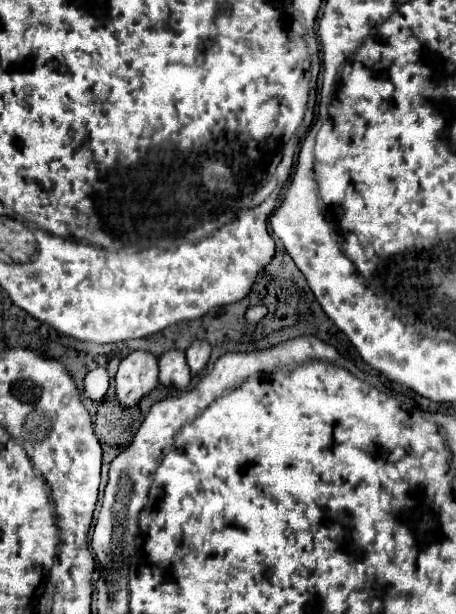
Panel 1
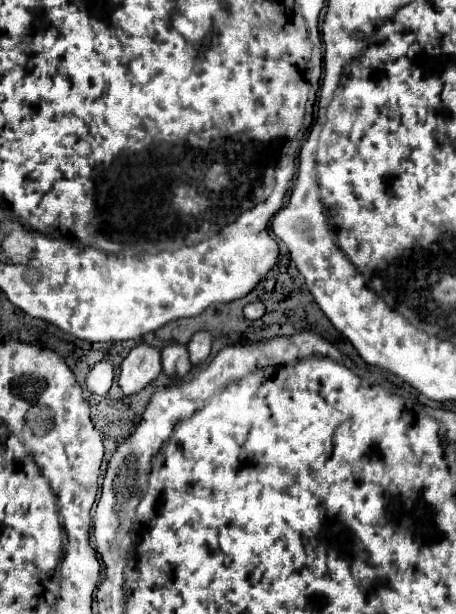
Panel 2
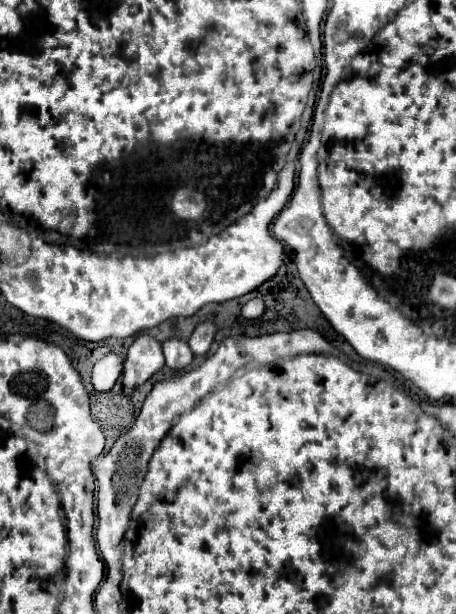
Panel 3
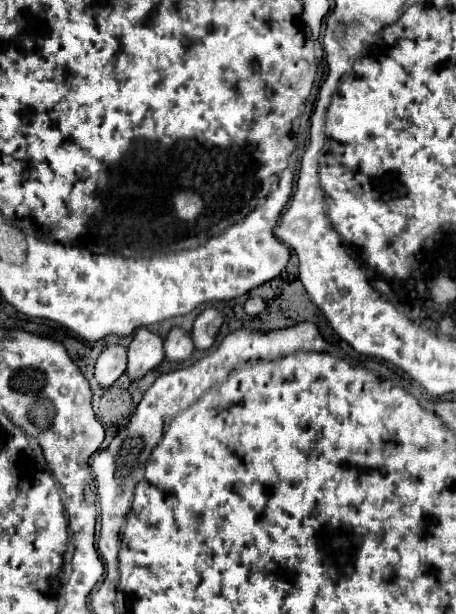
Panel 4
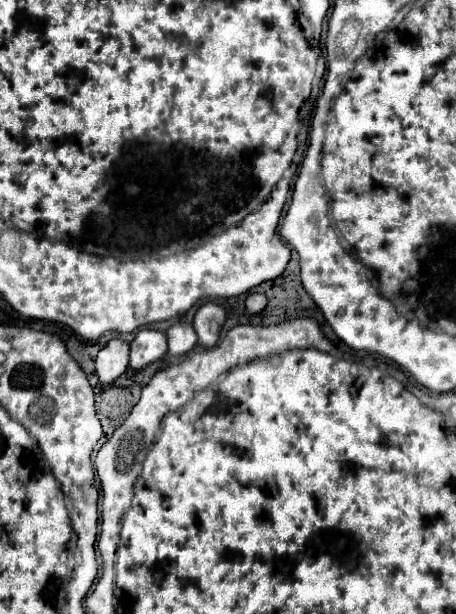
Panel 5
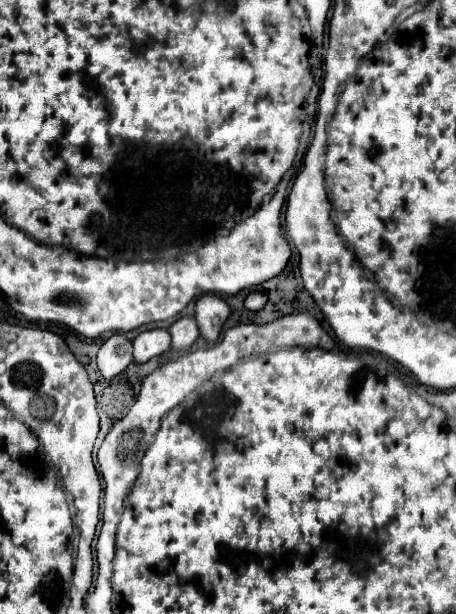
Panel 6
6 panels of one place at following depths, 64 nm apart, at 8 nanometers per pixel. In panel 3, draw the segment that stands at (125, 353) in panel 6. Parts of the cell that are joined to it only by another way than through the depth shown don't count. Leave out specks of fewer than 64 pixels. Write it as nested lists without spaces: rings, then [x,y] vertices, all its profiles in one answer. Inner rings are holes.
[[[110,352],[102,360],[98,360],[92,368],[92,380],[90,380],[94,390],[98,390],[98,392],[112,390],[114,382],[118,380],[118,376],[122,372],[122,362],[124,360],[114,352]]]

